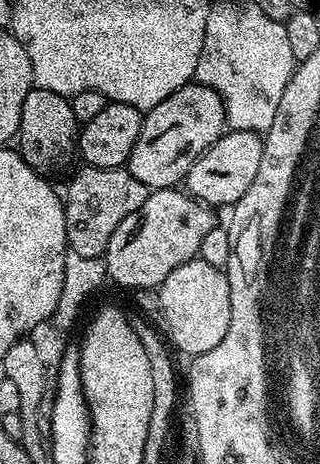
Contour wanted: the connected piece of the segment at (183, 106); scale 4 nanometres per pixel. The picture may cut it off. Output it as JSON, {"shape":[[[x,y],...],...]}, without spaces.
{"shape":[[[196,82],[186,84],[181,86],[181,90],[169,94],[165,102],[153,106],[145,113],[141,134],[137,134],[137,142],[125,167],[133,174],[133,178],[137,178],[137,182],[141,182],[149,190],[176,187],[186,177],[193,162],[199,159],[199,155],[206,148],[213,146],[213,142],[219,140],[227,127],[226,108],[221,94],[203,84]]]}

